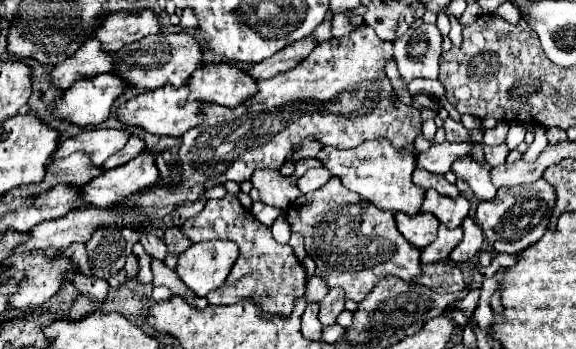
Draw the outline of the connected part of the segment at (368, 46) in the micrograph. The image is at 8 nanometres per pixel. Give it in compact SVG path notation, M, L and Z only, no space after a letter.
M362 24L356 32L350 32L342 38L330 38L324 44L318 44L314 52L302 62L298 62L298 68L292 68L290 72L282 72L282 76L274 76L270 80L258 80L258 92L244 104L236 108L226 108L218 104L202 104L202 110L206 112L204 124L188 130L182 136L178 166L180 174L176 178L174 188L154 188L152 192L142 194L136 204L136 222L144 224L152 218L162 218L164 214L170 214L174 206L192 202L200 196L202 190L220 186L228 180L244 182L250 180L256 170L272 168L278 170L288 152L296 146L300 146L306 138L316 138L322 146L332 148L354 148L366 140L378 140L388 138L394 146L408 146L414 142L414 138L420 134L422 118L420 112L414 106L408 104L394 104L394 92L388 88L388 78L384 72L386 62L394 60L394 44L384 42L376 36L374 28L368 24Z

